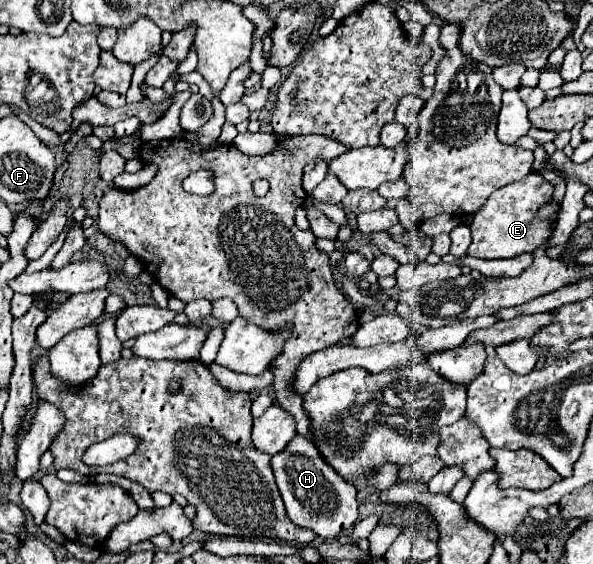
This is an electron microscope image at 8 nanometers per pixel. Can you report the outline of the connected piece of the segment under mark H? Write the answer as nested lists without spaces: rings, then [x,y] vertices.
[[[295,436],[295,440],[291,440],[291,444],[283,452],[279,452],[279,456],[273,456],[273,472],[287,508],[287,516],[293,524],[313,530],[323,540],[337,538],[339,534],[355,526],[359,516],[359,502],[355,498],[357,488],[341,480],[341,476],[329,464],[325,464],[323,456],[315,452],[311,440]]]

